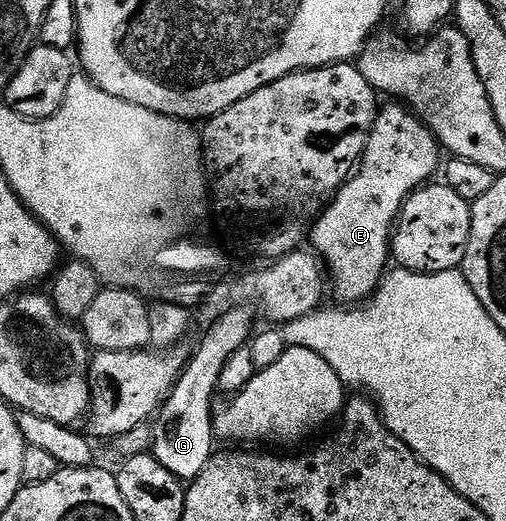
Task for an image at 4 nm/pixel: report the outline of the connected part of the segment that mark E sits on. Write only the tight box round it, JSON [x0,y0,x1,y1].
[309,104,441,303]

